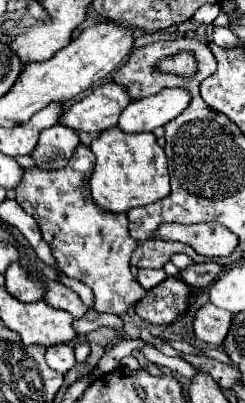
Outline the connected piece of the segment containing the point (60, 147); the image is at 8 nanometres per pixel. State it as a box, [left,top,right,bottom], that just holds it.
[31,124,77,170]

